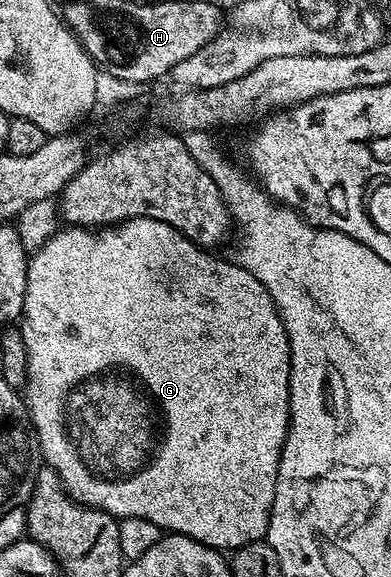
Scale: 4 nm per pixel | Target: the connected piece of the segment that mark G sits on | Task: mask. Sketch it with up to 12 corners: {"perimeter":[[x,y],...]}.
{"perimeter":[[174,223],[27,261],[64,492],[234,550],[291,418],[269,290]]}

